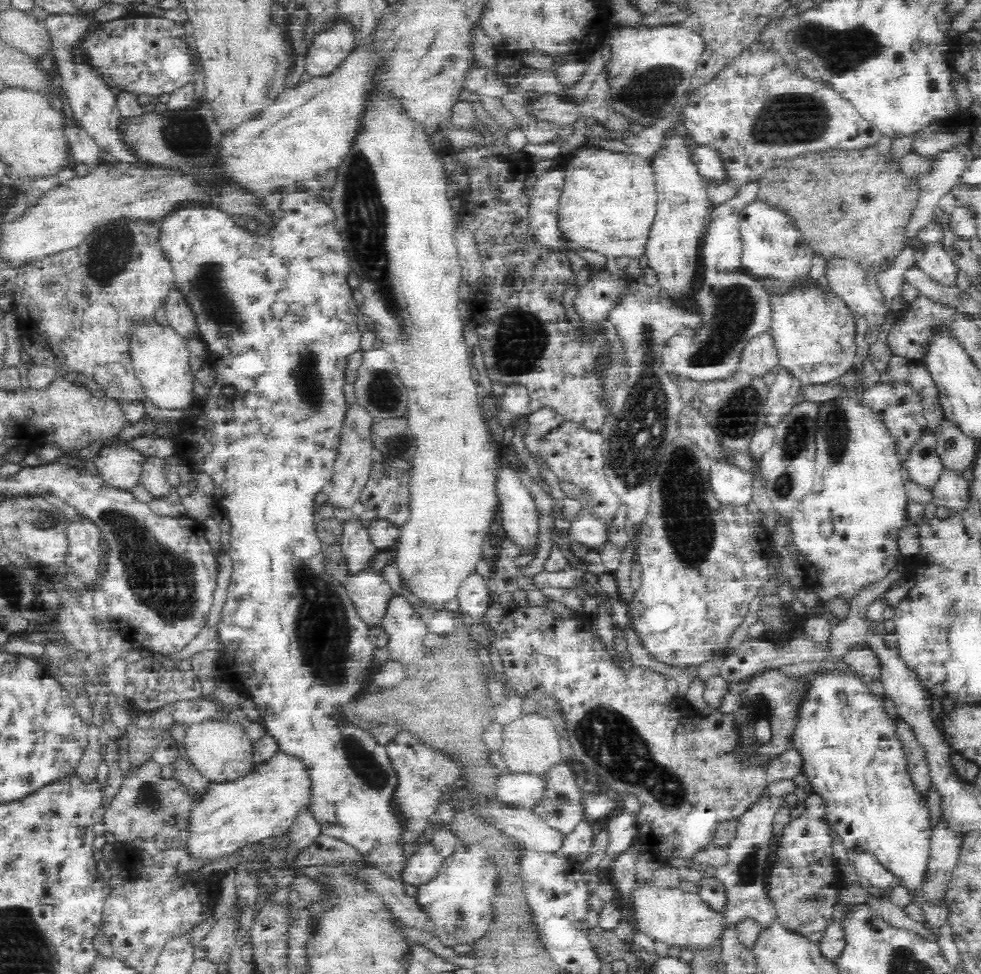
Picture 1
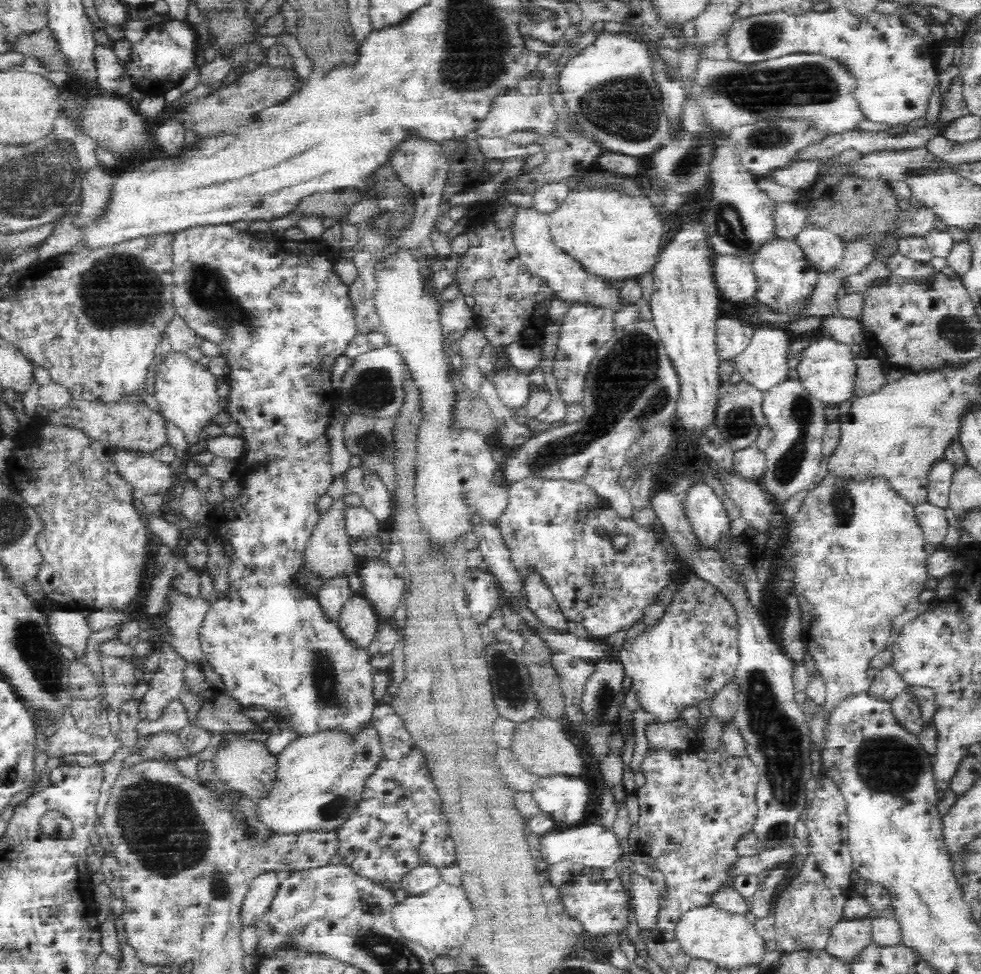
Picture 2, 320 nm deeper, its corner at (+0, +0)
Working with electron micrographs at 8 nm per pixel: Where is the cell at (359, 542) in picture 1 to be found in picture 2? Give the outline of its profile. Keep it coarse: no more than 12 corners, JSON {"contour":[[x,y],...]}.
{"contour":[[349,574],[323,582],[317,600],[328,619],[338,621],[344,604],[354,596]]}

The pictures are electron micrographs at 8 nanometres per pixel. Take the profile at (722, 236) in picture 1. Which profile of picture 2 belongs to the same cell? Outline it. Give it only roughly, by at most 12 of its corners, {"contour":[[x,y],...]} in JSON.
{"contour":[[714,252],[713,277],[722,299],[755,296],[748,258]]}

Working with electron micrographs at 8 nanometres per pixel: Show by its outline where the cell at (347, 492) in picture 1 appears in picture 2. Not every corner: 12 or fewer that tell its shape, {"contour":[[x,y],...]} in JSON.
{"contour":[[346,500],[321,514],[304,566],[323,577],[354,574]]}

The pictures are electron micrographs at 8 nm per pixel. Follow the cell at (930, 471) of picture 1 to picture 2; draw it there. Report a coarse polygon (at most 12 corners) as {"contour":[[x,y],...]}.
{"contour":[[932,463],[927,501],[946,509],[955,466]]}

